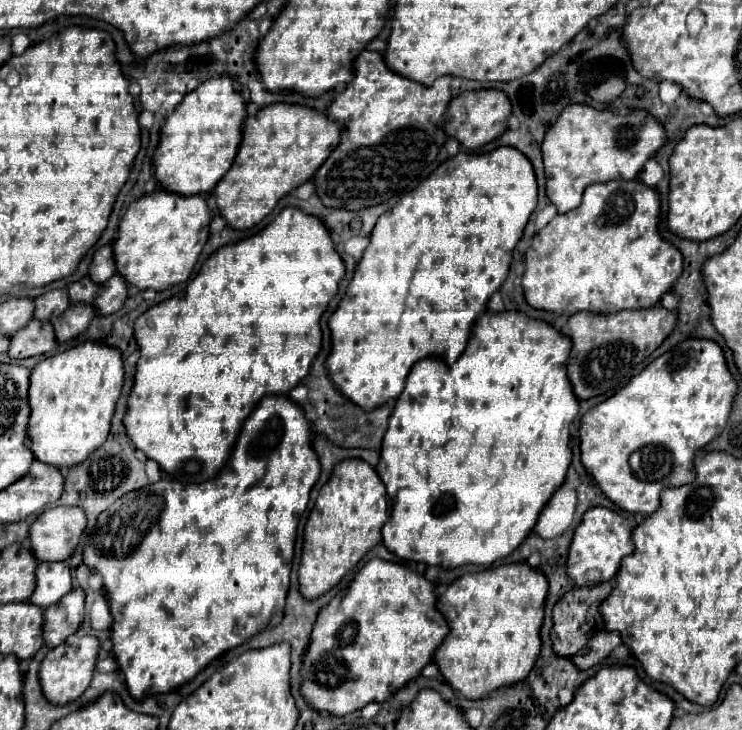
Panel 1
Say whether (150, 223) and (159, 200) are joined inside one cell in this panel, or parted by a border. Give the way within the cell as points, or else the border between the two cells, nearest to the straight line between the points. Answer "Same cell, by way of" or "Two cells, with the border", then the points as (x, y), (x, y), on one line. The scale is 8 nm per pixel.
Same cell, by way of (158, 212)

